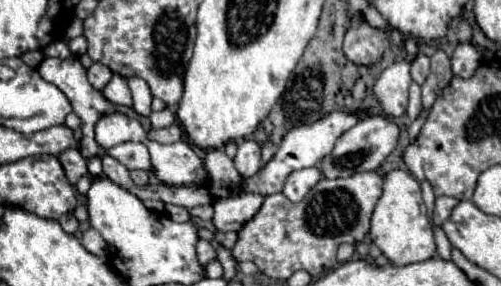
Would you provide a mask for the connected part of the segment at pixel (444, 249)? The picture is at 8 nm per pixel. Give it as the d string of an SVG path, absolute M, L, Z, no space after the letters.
M433 226L433 234L435 234L435 242L437 242L437 256L443 260L451 260L451 244L449 244L445 232L441 230L441 226Z

